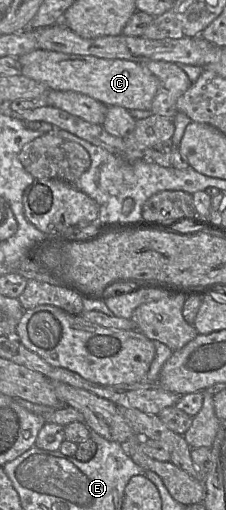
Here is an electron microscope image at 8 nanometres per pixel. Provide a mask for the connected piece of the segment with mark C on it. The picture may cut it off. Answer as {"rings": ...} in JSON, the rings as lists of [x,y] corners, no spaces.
{"rings":[[[37,48],[18,57],[21,74],[45,84],[50,89],[78,92],[94,98],[107,106],[121,106],[127,110],[150,110],[159,87],[159,79],[142,64],[124,59],[104,59],[95,56],[73,55]]]}

